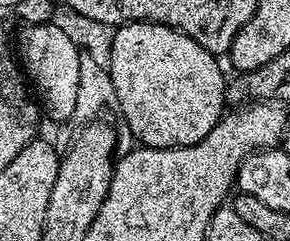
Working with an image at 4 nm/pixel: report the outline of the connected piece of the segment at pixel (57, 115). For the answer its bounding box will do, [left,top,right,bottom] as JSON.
[18,23,81,122]

